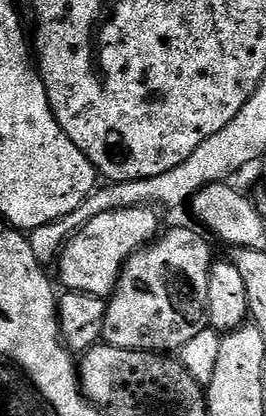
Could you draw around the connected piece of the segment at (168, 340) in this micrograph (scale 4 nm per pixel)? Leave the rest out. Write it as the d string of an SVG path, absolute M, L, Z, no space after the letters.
M185 227L167 231L127 260L117 287L108 296L101 339L112 347L177 353L197 335L199 309L205 305L207 277L215 256L204 234L196 235Z

